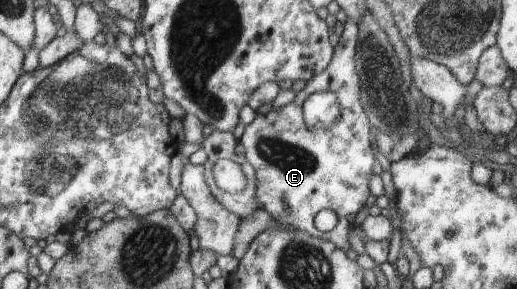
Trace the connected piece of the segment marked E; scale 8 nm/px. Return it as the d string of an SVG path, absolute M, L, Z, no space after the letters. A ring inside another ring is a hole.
M345 19L344 20L345 28L342 33L342 36L339 37L338 44L334 47L334 57L330 62L330 67L326 66L326 71L321 71L320 74L316 74L312 81L307 81L304 89L300 92L295 94L294 100L291 101L289 104L282 106L278 109L272 109L270 112L263 114L256 114L254 120L250 124L246 124L244 133L242 137L239 139L240 143L245 147L245 156L248 160L248 163L252 165L255 169L255 176L257 179L257 188L256 188L256 199L258 200L259 207L265 209L272 215L274 219L276 219L280 224L288 224L292 225L296 231L302 231L309 233L311 236L320 238L321 240L326 240L332 243L337 244L342 251L346 251L348 247L350 247L350 231L352 231L352 227L354 227L354 223L350 223L350 215L354 217L354 215L358 215L360 209L366 205L366 199L370 197L370 189L368 189L368 179L370 179L370 173L372 173L372 163L374 163L375 155L372 153L372 139L370 139L370 120L369 116L366 115L365 108L361 102L361 81L359 75L356 71L355 66L355 55L358 45L358 38L359 38L359 25L352 20ZM316 91L327 91L327 92L334 92L337 97L339 98L339 102L341 103L341 116L339 117L338 125L332 125L329 128L320 128L317 130L316 128L310 128L308 124L305 122L304 116L304 103L305 99L309 97L309 95L315 94ZM322 209L332 209L334 213L336 213L338 217L337 225L331 230L322 233L320 230L316 228L314 225L314 217L319 211Z

